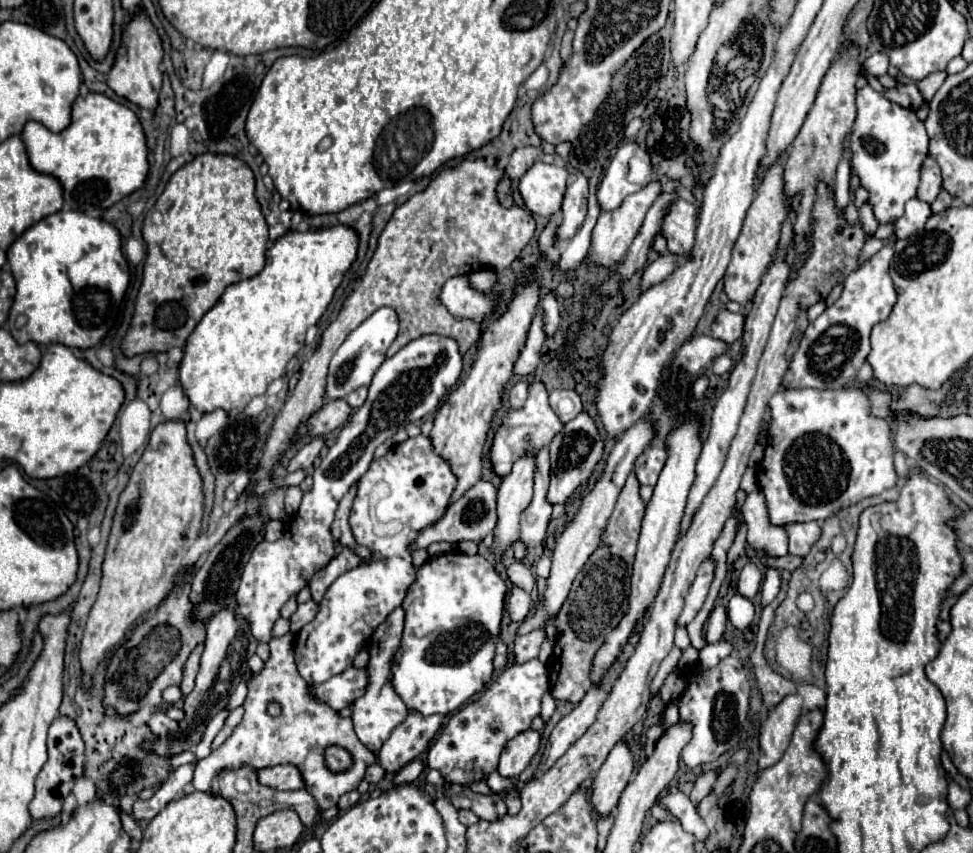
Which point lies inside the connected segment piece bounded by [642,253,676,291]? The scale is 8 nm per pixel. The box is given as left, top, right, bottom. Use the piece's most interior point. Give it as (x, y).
(661, 268)

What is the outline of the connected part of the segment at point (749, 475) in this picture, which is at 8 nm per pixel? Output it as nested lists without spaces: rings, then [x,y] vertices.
[[[748,467],[746,473],[742,475],[742,483],[740,483],[740,487],[742,487],[746,493],[758,489],[758,483],[756,483],[756,471],[754,471],[752,467]]]

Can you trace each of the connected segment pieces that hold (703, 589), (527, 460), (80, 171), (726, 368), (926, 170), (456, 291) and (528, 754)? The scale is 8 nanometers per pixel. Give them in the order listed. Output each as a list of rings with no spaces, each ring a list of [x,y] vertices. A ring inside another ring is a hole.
[[[706,559],[700,565],[700,569],[696,573],[696,579],[694,579],[694,583],[692,583],[692,587],[690,587],[690,591],[686,595],[686,603],[684,603],[682,615],[676,621],[676,627],[686,627],[696,617],[696,613],[702,607],[702,603],[706,601],[712,577],[714,577],[714,563],[710,559]]]
[[[528,447],[526,453],[512,465],[512,471],[502,479],[498,489],[498,525],[496,525],[496,555],[504,553],[506,547],[520,535],[520,513],[532,501],[536,471],[536,453]]]
[[[88,93],[86,97],[78,97],[72,105],[72,125],[62,133],[52,133],[38,121],[28,121],[22,131],[22,141],[26,145],[32,167],[40,173],[54,175],[62,183],[66,207],[80,209],[90,217],[102,217],[108,207],[138,191],[148,175],[148,147],[136,113],[102,93]]]
[[[720,355],[720,357],[714,361],[712,371],[714,371],[716,375],[724,375],[724,373],[730,373],[730,371],[732,371],[732,367],[734,367],[732,359],[730,359],[728,355]]]
[[[928,157],[928,161],[924,161],[922,165],[922,177],[920,177],[920,187],[918,187],[918,197],[922,201],[932,203],[938,193],[942,191],[942,169],[938,165],[936,159]]]
[[[458,275],[458,277],[450,277],[444,283],[442,293],[440,293],[440,301],[458,319],[466,319],[466,317],[478,319],[478,317],[484,317],[484,315],[492,313],[496,297],[494,297],[494,293],[492,295],[476,293],[468,285],[468,277]]]
[[[526,729],[526,731],[518,733],[502,749],[498,773],[502,777],[518,777],[526,769],[530,759],[536,755],[538,747],[540,747],[540,733],[538,731]]]

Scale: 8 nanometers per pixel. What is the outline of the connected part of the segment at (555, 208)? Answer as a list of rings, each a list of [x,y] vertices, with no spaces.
[[[536,161],[522,177],[522,199],[526,207],[542,217],[552,217],[562,209],[568,171],[558,165]]]

